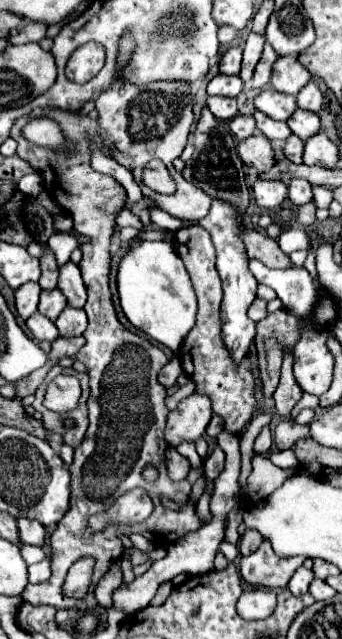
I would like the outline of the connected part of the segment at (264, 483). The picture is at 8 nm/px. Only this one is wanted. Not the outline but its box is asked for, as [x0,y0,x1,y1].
[244,455,294,507]

